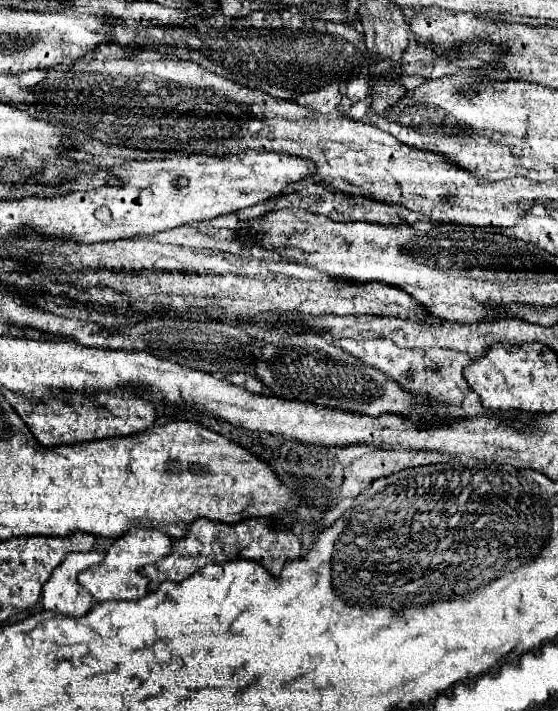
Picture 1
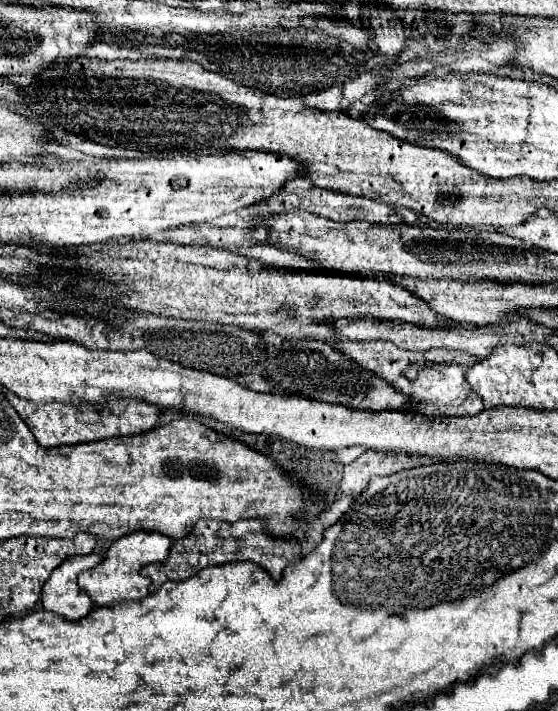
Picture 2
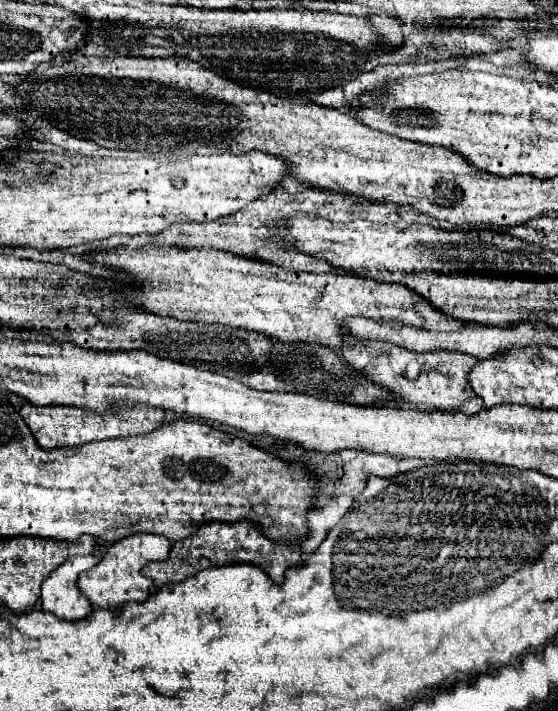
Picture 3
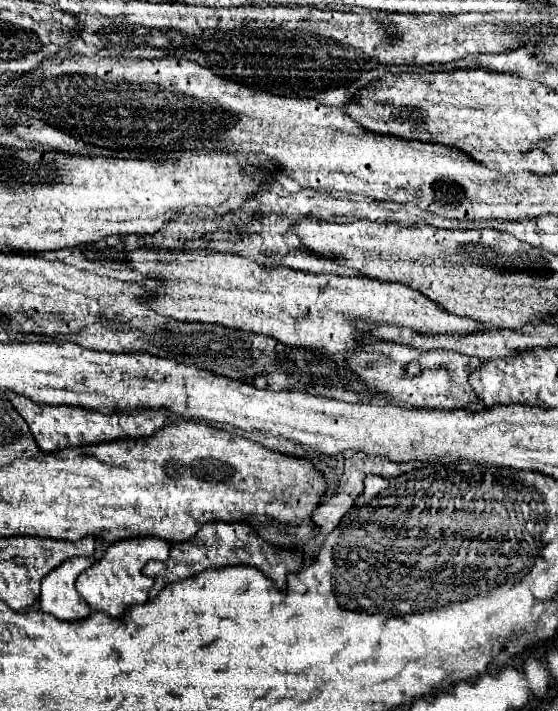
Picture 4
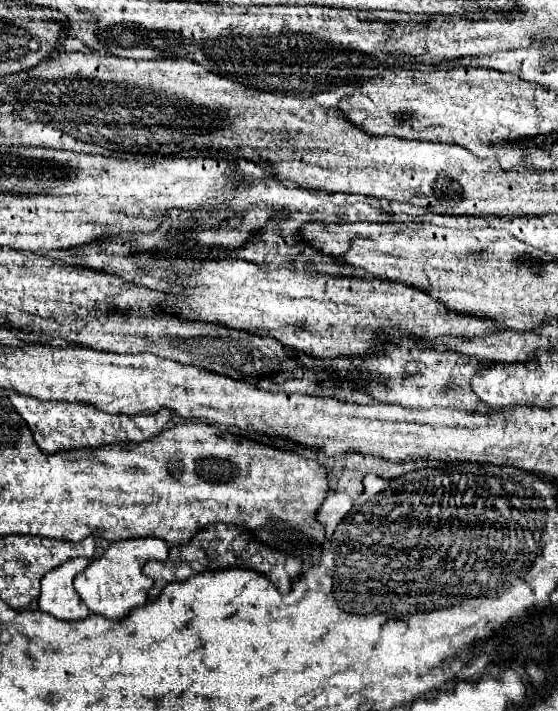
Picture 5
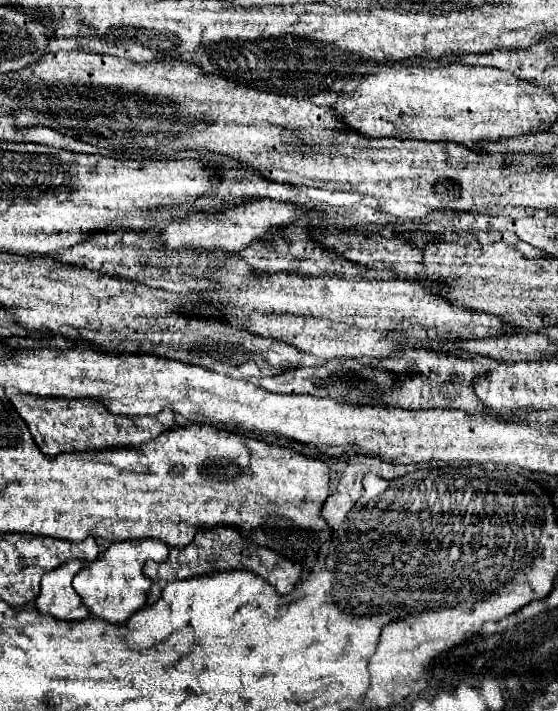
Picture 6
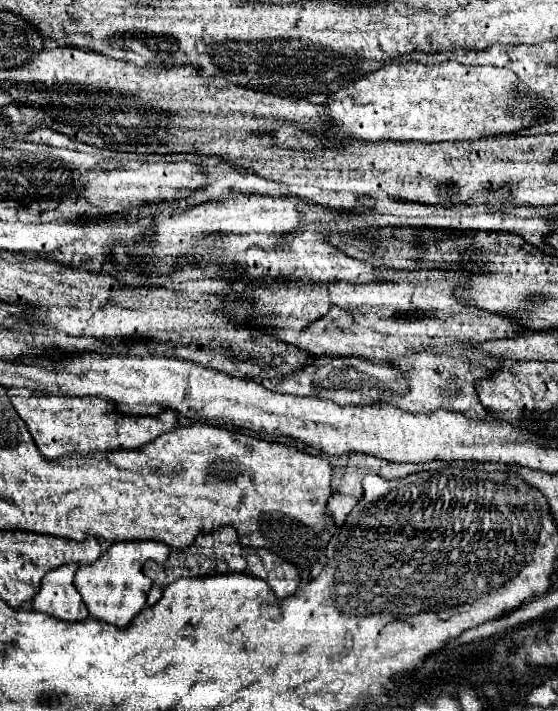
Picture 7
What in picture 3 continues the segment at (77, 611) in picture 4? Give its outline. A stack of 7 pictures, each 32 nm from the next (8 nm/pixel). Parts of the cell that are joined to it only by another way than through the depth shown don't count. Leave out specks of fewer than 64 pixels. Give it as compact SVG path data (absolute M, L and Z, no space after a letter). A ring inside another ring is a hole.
M72 556L42 582L42 610L62 620L80 620L92 612L88 600L76 588L78 574L98 564L96 556Z

